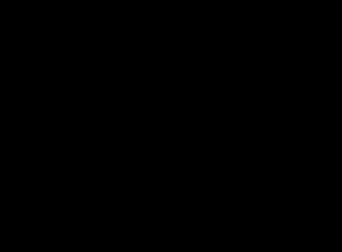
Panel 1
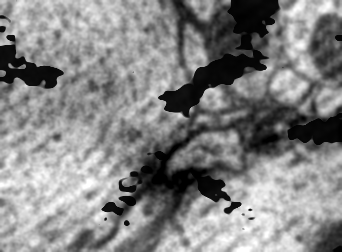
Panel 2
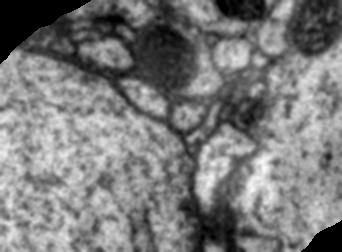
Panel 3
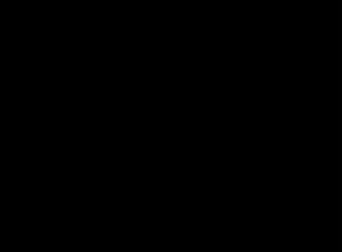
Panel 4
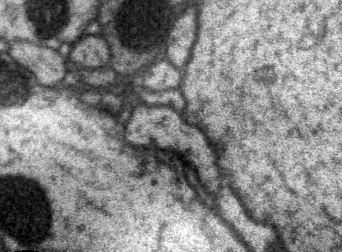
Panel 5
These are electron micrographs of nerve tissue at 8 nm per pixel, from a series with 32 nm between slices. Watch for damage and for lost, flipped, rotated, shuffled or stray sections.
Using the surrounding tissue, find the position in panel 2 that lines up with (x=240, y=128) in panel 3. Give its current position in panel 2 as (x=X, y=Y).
(x=243, y=145)

